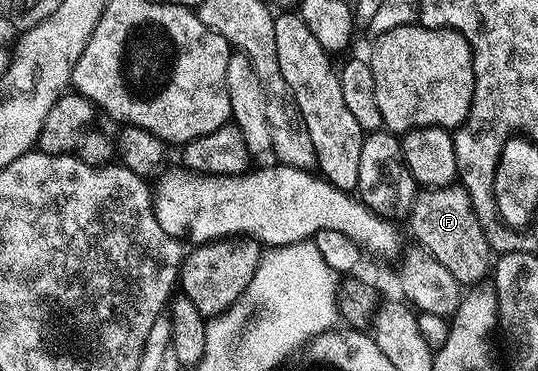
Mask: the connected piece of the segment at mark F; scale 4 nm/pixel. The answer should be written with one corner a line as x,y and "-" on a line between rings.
430,186
418,189
417,198
407,219
413,229
416,245
423,247
460,284
476,284
491,270
491,251
485,231
481,229
471,204
471,196
464,186

